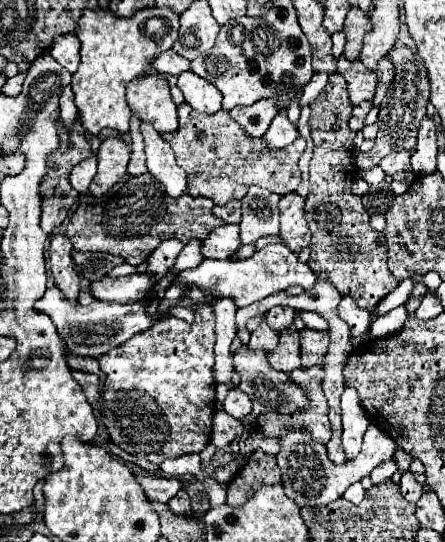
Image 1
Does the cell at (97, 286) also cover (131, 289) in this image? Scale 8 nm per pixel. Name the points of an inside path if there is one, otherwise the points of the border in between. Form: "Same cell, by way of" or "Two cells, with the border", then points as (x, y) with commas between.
Same cell, by way of (114, 290)

